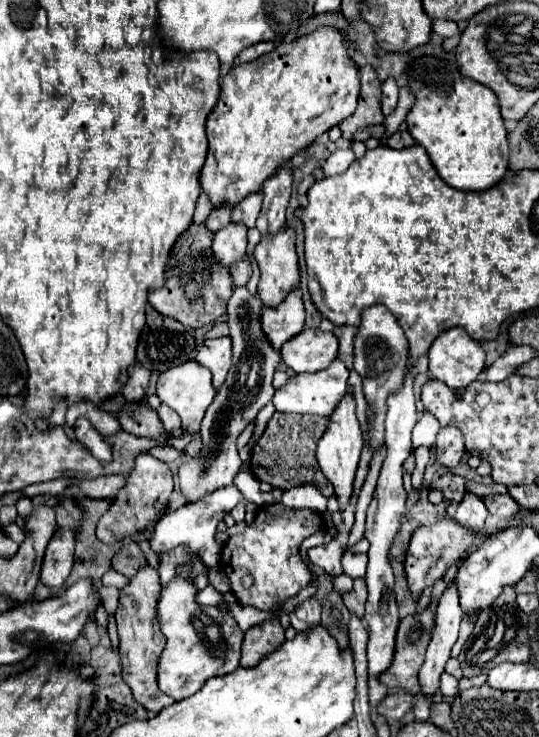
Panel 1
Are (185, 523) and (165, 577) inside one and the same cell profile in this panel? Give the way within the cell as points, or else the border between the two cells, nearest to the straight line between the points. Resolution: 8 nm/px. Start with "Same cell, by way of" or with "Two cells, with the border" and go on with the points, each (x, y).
Two cells, with the border (159, 556), (162, 553), (172, 551), (172, 549), (177, 549), (179, 546), (190, 546), (209, 568)

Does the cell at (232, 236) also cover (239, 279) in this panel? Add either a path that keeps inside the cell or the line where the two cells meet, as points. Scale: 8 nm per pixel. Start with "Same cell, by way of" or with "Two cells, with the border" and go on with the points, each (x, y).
Two cells, with the border (228, 268), (230, 268), (234, 263), (241, 261), (246, 256)

